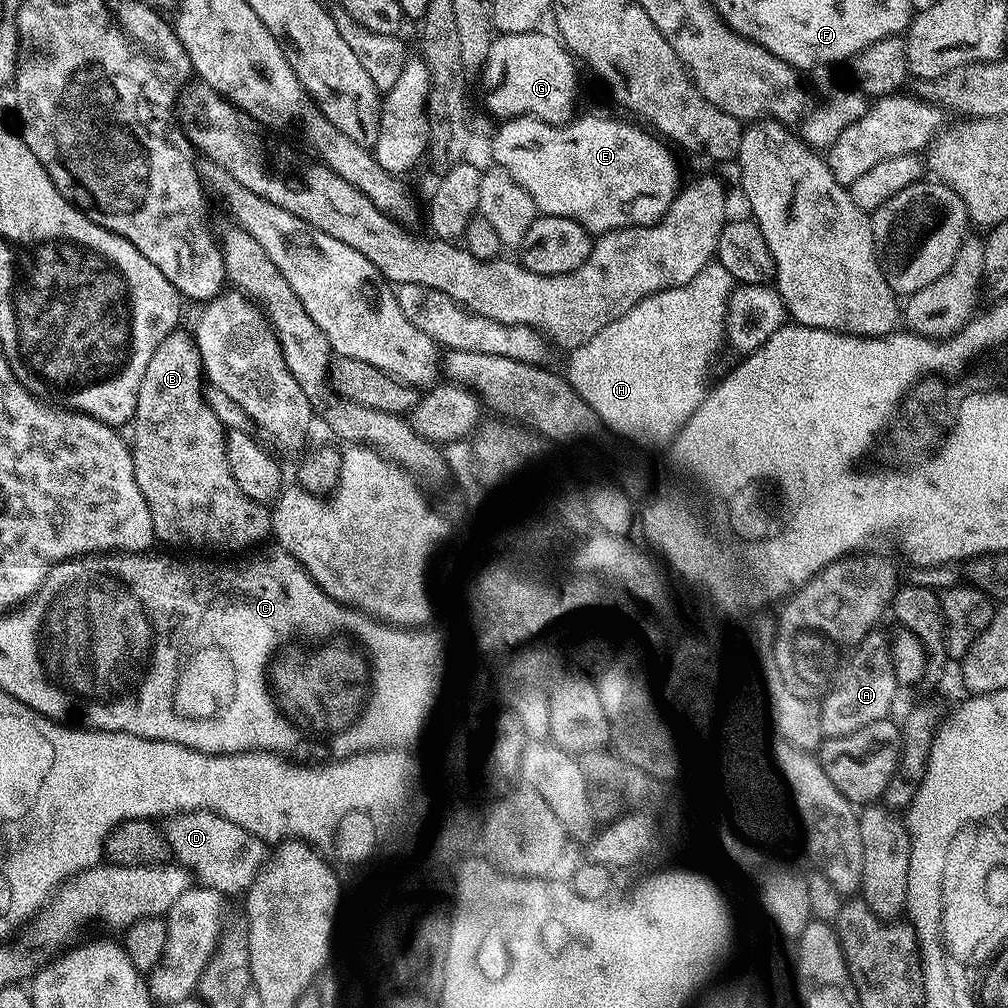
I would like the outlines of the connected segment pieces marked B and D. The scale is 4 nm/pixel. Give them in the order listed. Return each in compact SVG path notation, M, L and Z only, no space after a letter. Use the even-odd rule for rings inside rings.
M183 331L172 332L154 350L154 358L150 358L146 365L146 374L142 374L142 386L138 386L138 402L130 421L132 436L130 435L130 447L132 449L132 461L134 462L134 478L138 478L138 490L142 490L142 498L146 500L146 506L150 512L150 518L154 522L154 534L159 543L169 544L172 548L197 548L200 554L240 554L251 544L256 544L272 530L272 517L269 509L261 501L246 498L242 490L238 490L238 482L234 482L234 474L230 474L226 456L224 454L224 438L226 429L220 424L218 417L205 400L205 393L200 388L202 384L202 365L200 352L196 349L195 339L191 335L183 336Z
M181 812L169 819L162 828L162 837L171 859L187 868L195 883L221 894L243 893L265 857L265 841L252 836L242 826L211 812Z

